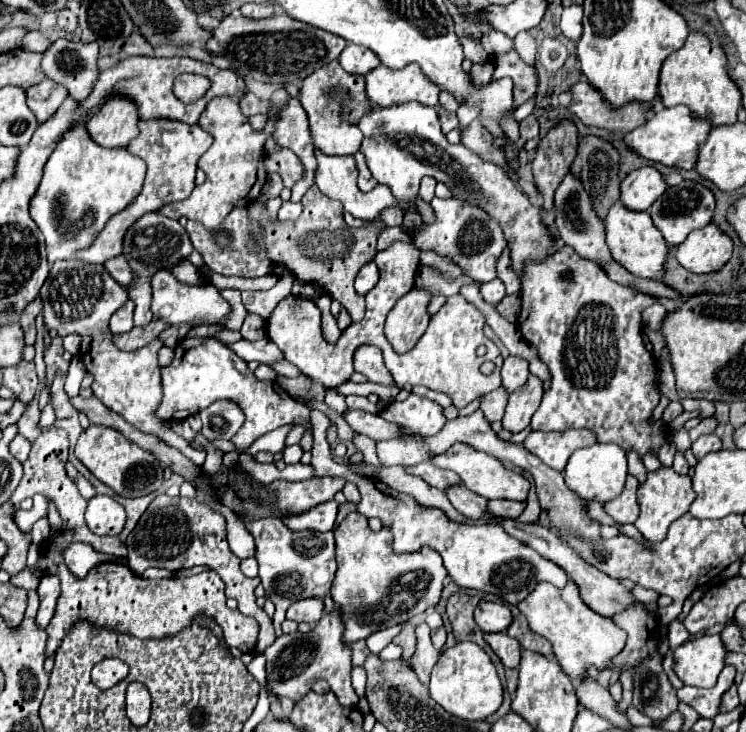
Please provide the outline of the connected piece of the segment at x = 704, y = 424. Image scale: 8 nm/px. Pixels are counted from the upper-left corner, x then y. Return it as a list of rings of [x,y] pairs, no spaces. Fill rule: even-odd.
[[[702,418],[702,422],[700,422],[696,428],[690,430],[690,440],[694,442],[694,440],[696,440],[698,436],[702,436],[702,434],[712,434],[714,428],[716,428],[716,420],[714,420],[714,418]]]

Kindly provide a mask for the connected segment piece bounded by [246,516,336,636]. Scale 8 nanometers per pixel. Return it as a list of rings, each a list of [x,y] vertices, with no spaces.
[[[260,518],[246,524],[248,532],[256,540],[256,560],[260,564],[260,580],[266,596],[274,602],[274,626],[280,636],[280,624],[288,606],[302,598],[324,598],[330,592],[336,574],[336,544],[332,532],[292,532],[278,518]]]

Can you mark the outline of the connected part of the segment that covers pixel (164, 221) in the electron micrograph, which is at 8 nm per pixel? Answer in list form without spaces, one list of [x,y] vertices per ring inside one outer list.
[[[156,212],[144,214],[128,230],[128,234],[124,238],[124,252],[122,254],[128,260],[128,264],[132,266],[132,270],[138,274],[138,280],[128,290],[130,300],[136,304],[136,310],[134,310],[134,324],[136,326],[146,326],[152,320],[152,312],[150,312],[150,278],[152,278],[152,274],[168,264],[176,264],[180,260],[186,260],[190,252],[192,252],[192,244],[190,244],[186,230],[180,226],[178,220],[166,218],[162,214],[156,214]]]

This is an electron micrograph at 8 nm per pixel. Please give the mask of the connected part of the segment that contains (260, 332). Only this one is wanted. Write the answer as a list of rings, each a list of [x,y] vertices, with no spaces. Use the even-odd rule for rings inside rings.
[[[248,314],[240,328],[240,334],[244,340],[262,340],[268,334],[268,326],[264,322],[260,322],[256,314]]]

